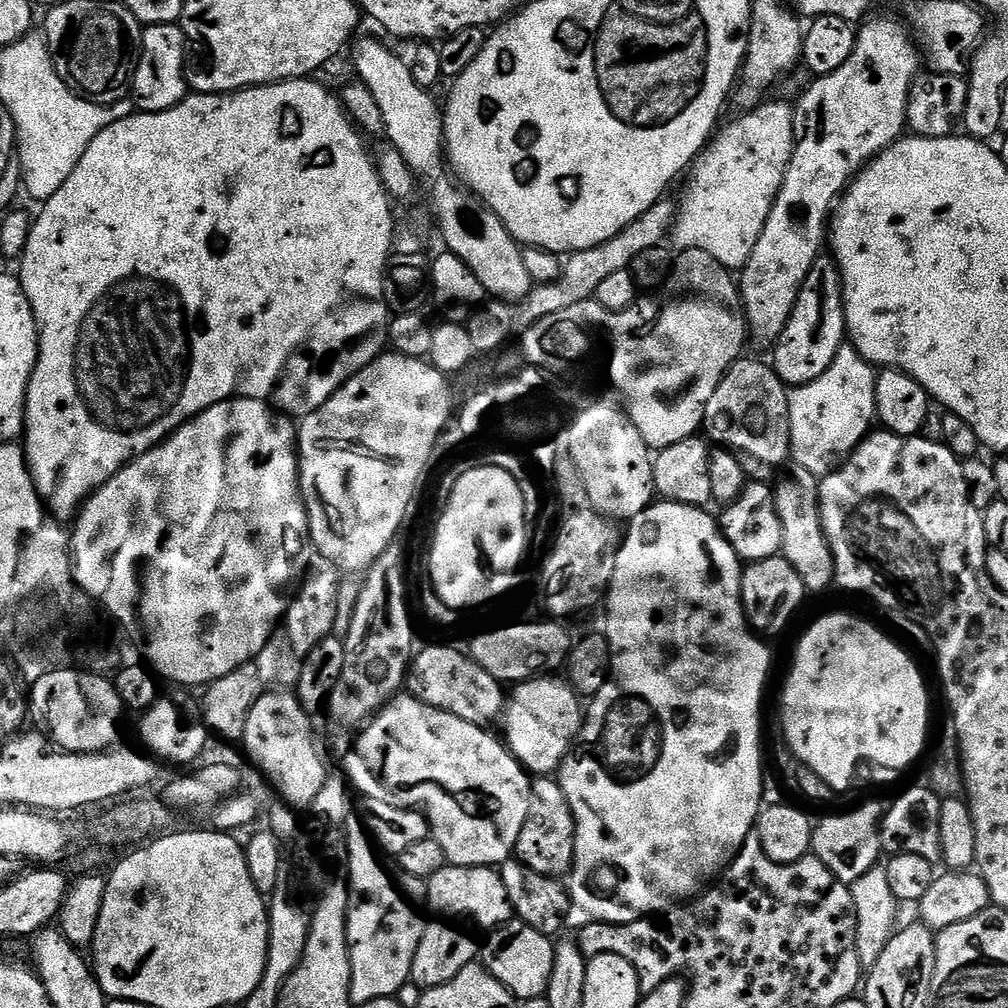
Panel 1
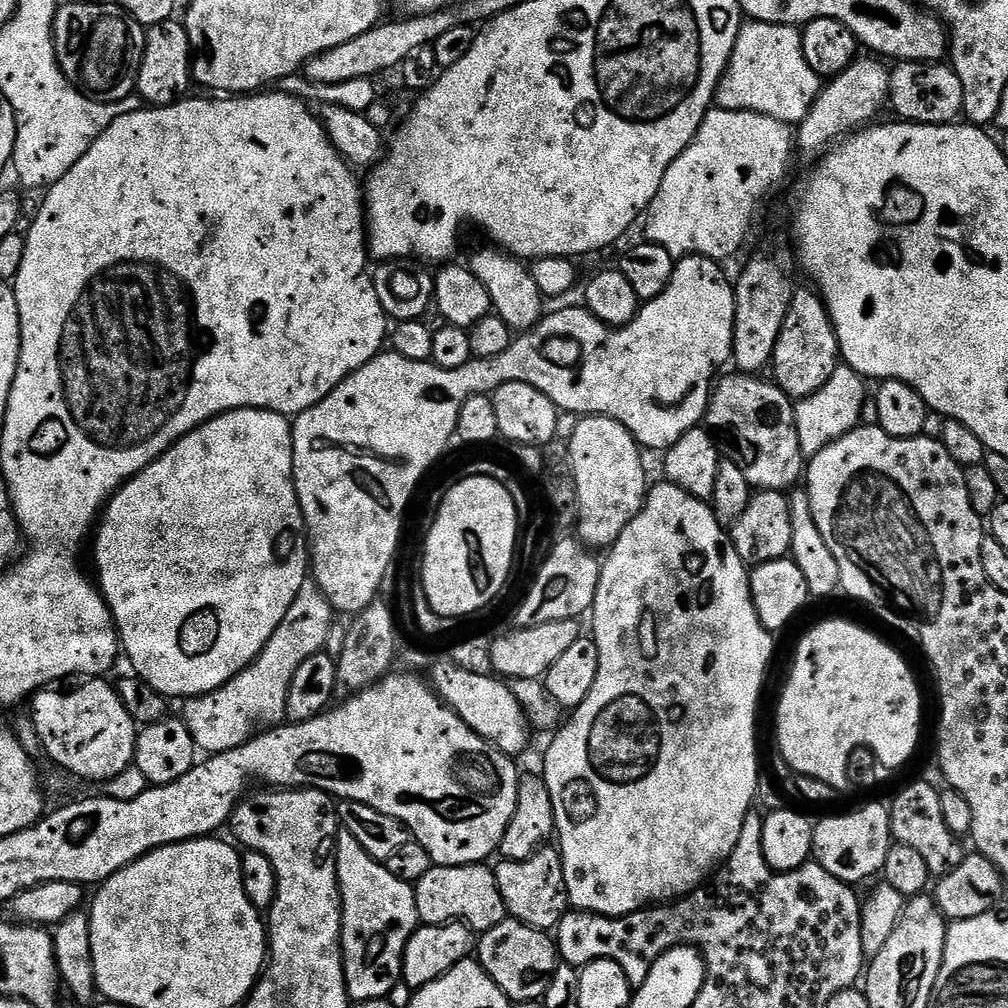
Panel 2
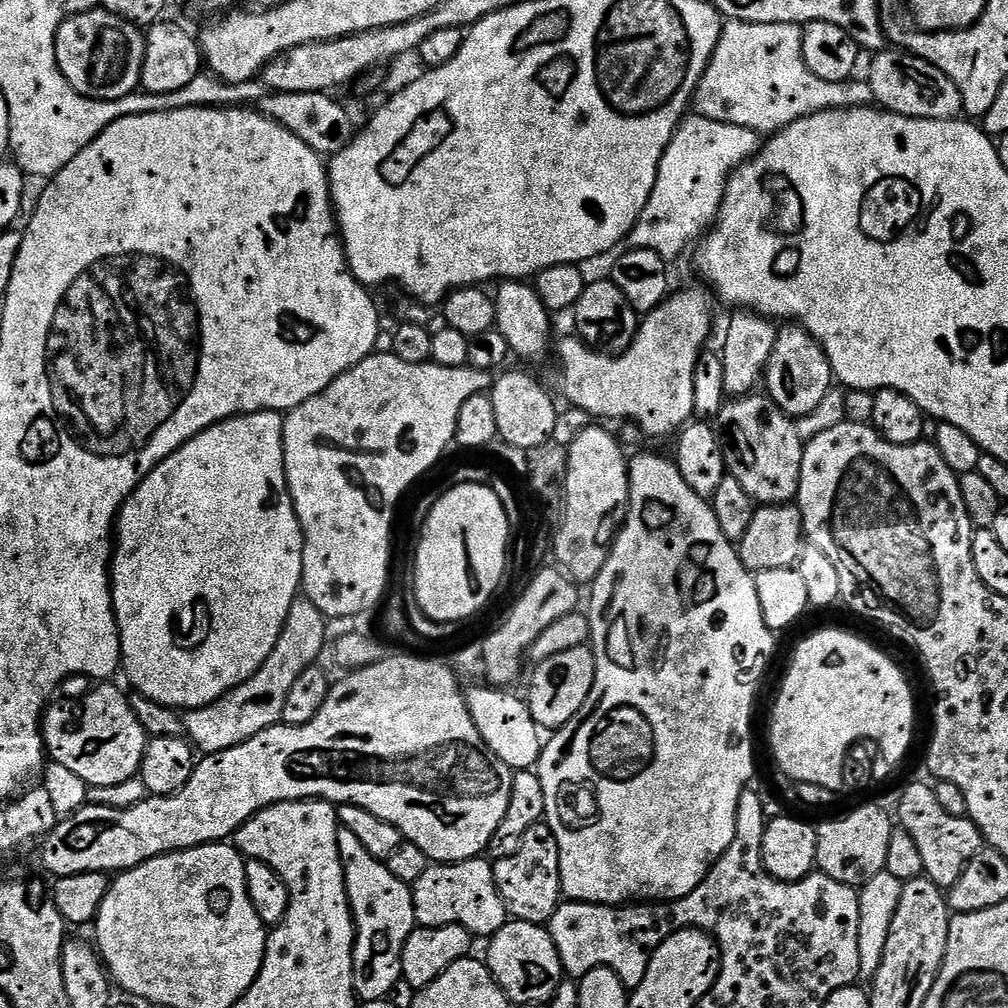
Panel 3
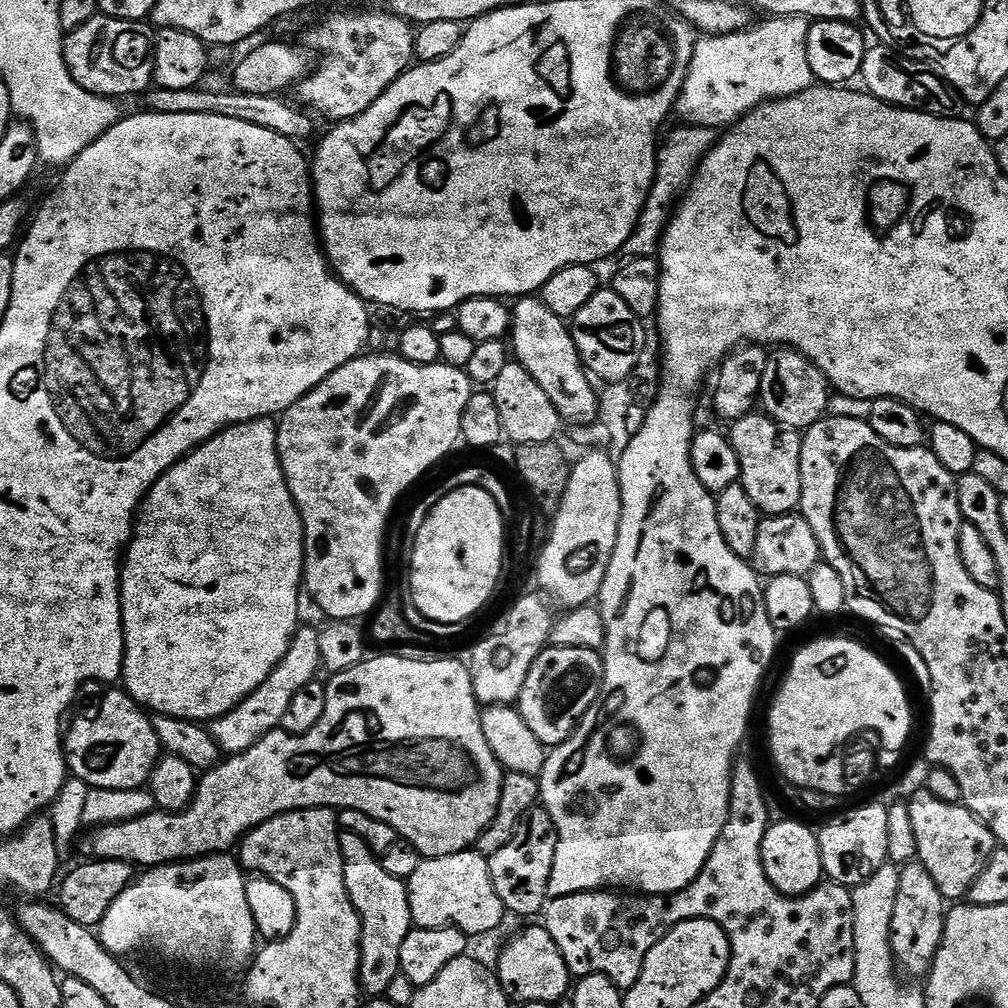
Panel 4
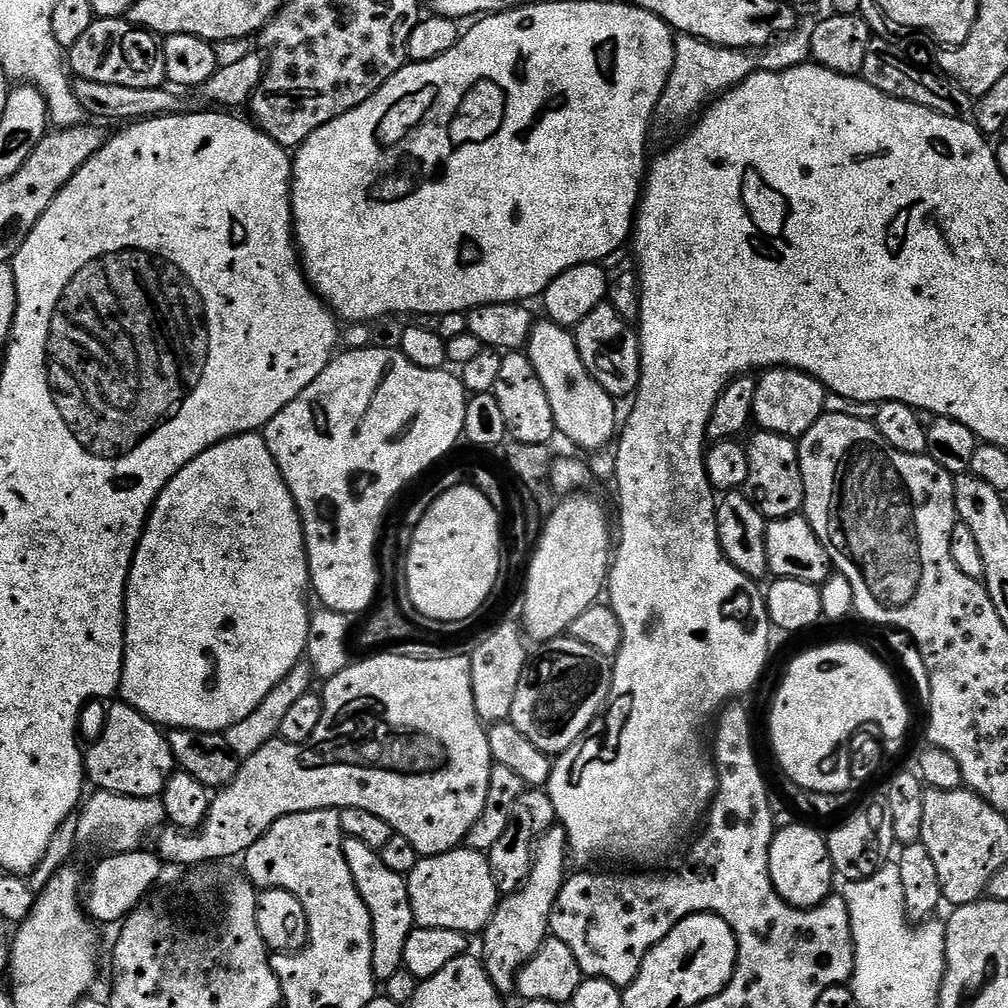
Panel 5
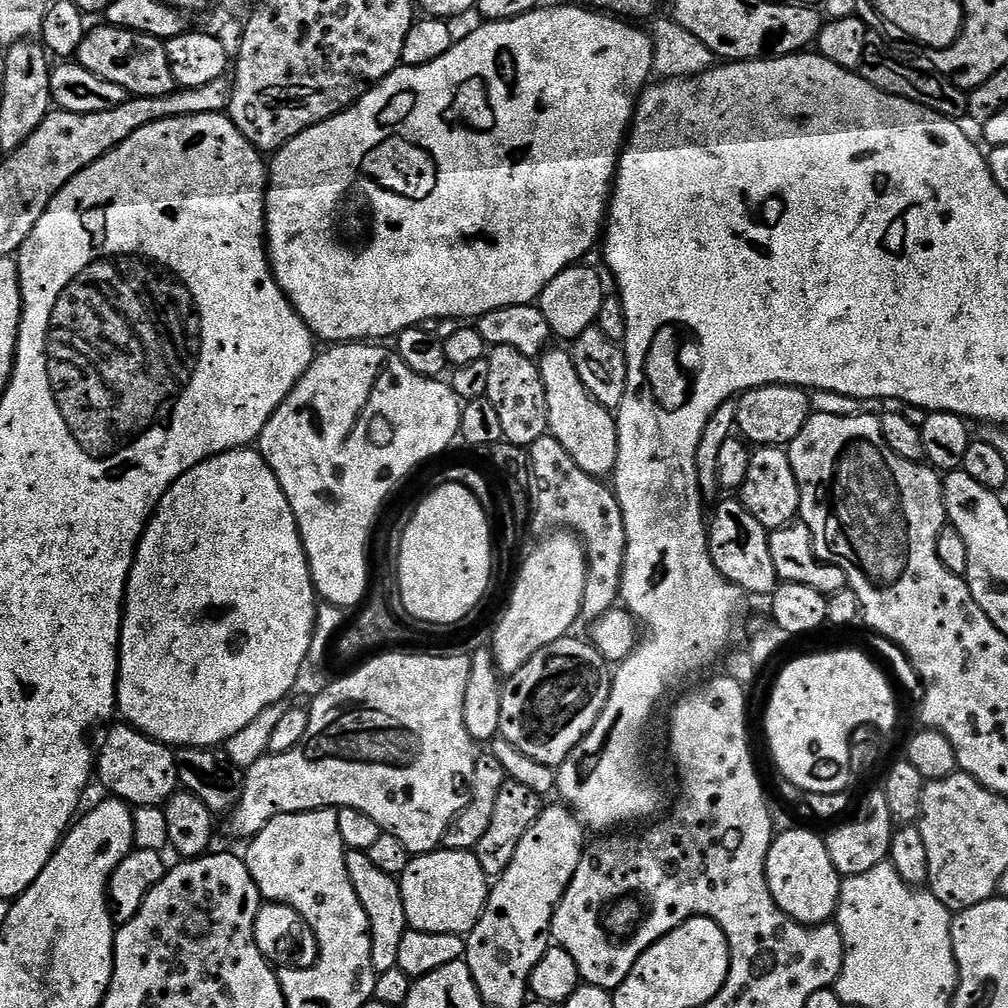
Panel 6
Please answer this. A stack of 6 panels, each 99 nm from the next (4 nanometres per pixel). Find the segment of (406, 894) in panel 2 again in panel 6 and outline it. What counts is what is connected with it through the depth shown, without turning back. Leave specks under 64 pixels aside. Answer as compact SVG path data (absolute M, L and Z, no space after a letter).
M349 851L344 857L350 882L358 894L358 902L362 902L362 910L366 910L366 918L370 922L372 935L372 964L377 973L385 972L396 967L398 946L405 932L409 931L406 910L402 906L400 881L390 874L382 874L374 862L370 862L367 852Z

